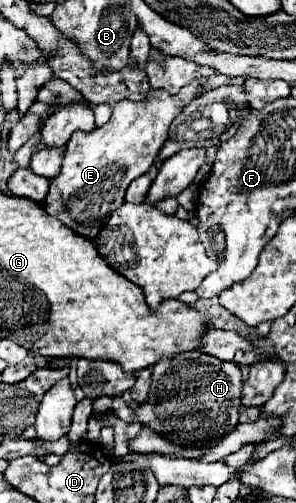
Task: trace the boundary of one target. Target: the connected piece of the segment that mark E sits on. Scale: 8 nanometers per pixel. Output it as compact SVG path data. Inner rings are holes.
M194 80L194 84L182 88L178 96L150 90L150 96L142 102L122 100L122 104L114 106L108 124L94 132L76 132L66 144L60 174L50 180L50 192L42 202L44 210L80 236L92 240L106 226L106 220L124 204L130 182L154 166L160 148L168 140L172 120L196 98L200 84L202 80Z

